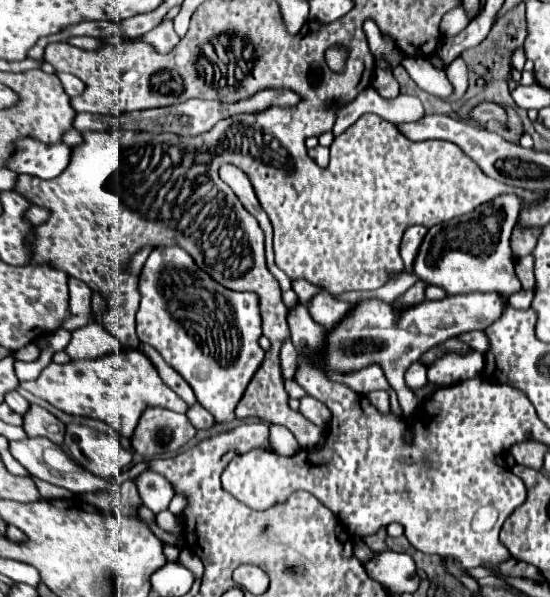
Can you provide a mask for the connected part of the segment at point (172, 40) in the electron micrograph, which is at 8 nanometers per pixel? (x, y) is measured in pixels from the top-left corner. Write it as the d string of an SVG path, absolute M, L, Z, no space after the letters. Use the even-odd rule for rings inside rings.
M164 21L164 23L160 23L156 29L148 31L146 35L142 35L140 41L152 43L158 53L170 53L170 51L180 43L180 37L174 33L172 21Z

